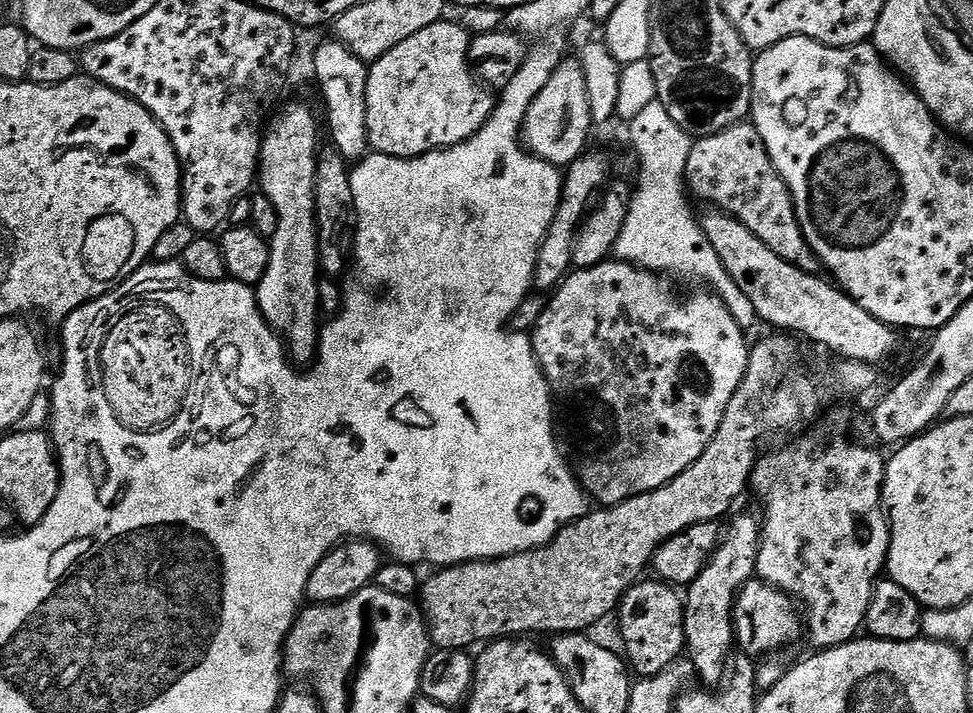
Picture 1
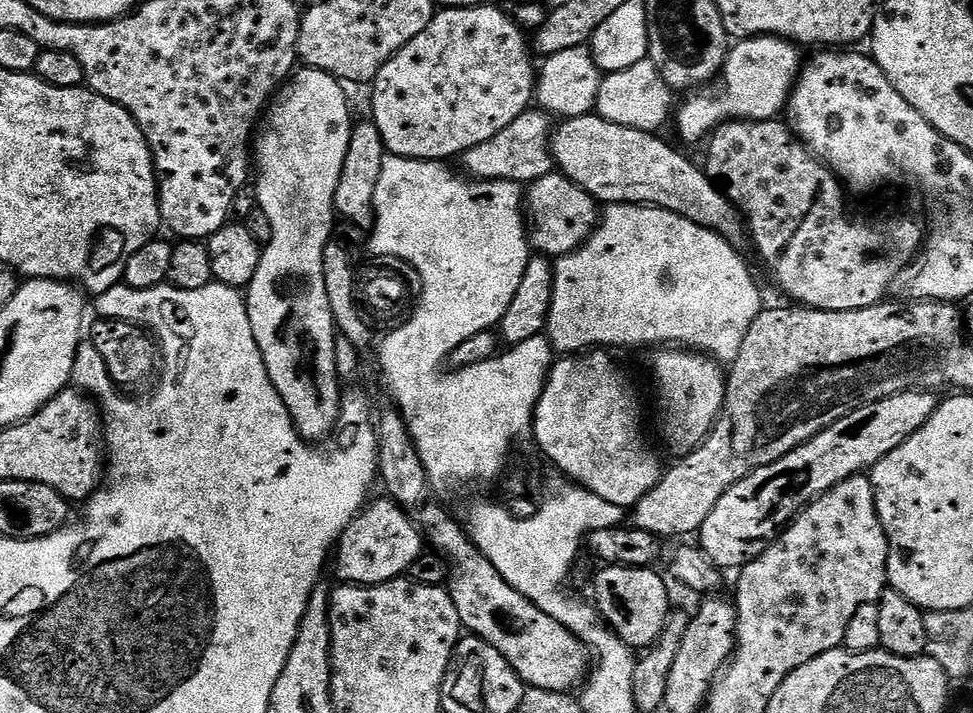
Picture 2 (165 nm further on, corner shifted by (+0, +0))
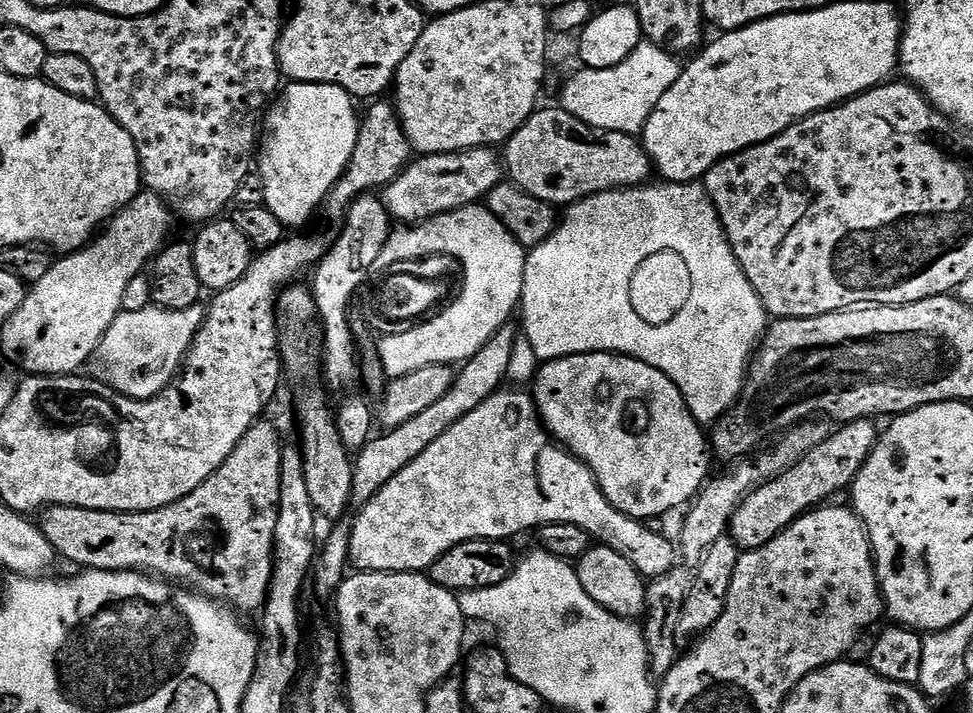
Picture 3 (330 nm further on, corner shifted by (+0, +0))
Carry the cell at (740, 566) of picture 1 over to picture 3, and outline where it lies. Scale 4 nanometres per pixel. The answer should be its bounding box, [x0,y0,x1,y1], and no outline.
[728,420,878,550]

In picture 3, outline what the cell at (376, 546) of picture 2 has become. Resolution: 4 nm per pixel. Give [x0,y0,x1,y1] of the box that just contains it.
[348,388,677,578]

